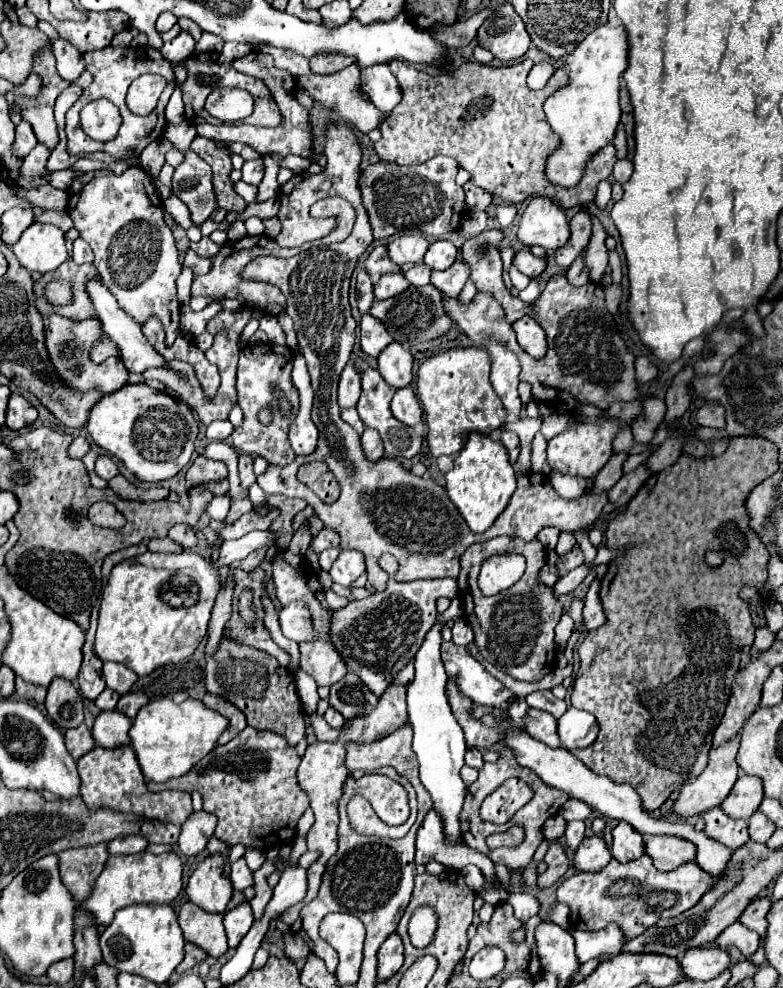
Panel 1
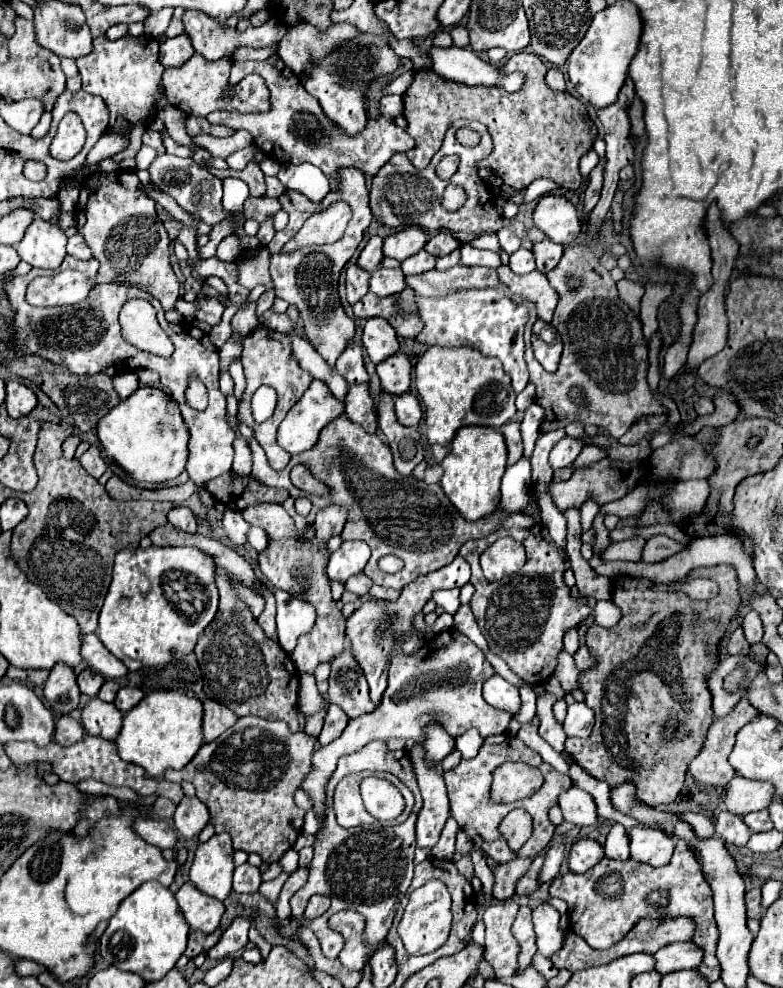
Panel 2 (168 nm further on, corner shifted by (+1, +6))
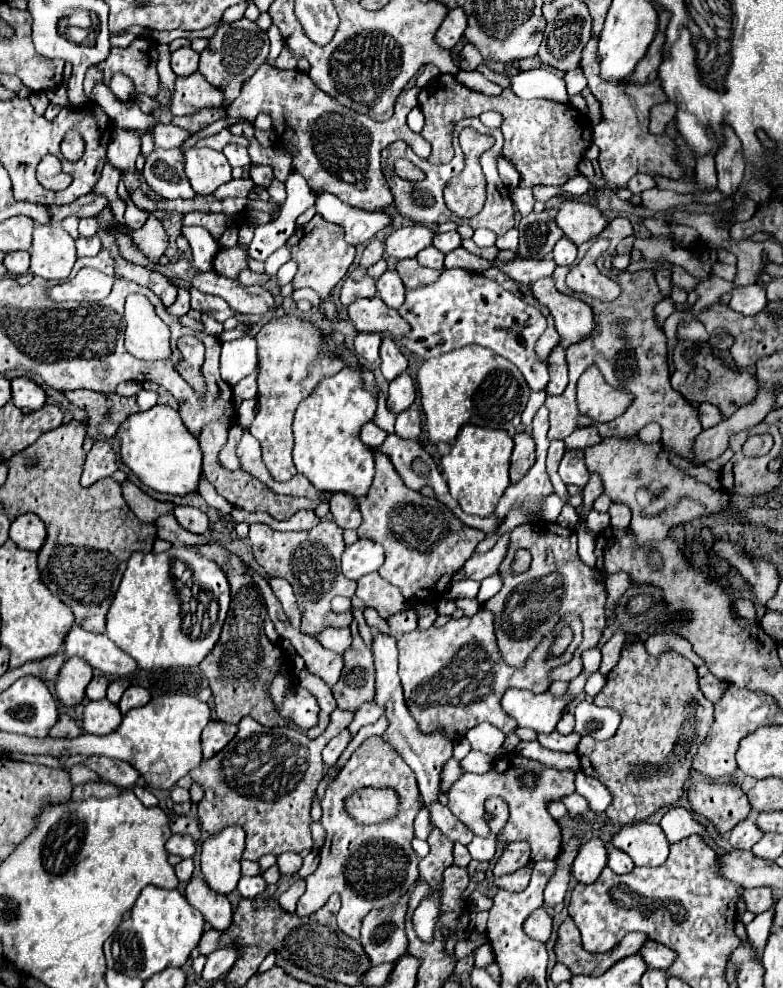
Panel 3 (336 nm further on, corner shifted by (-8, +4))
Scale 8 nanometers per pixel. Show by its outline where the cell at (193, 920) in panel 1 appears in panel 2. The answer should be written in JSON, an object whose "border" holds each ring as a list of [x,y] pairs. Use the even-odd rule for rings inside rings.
{"border":[[[186,882],[176,892],[176,900],[192,930],[200,930],[202,934],[212,934],[220,926],[224,904],[216,898],[200,894],[192,882]]]}

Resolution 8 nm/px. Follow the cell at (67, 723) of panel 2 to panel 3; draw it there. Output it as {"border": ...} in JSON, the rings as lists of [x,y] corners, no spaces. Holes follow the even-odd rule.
{"border":[[[59,714],[57,724],[49,730],[49,734],[53,738],[75,738],[79,734],[83,734],[83,730],[77,726],[77,722],[69,716],[69,714]]]}

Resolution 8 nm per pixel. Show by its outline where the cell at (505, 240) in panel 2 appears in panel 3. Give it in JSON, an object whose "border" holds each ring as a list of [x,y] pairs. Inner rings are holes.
{"border":[[[479,228],[474,230],[472,239],[479,247],[488,247],[495,244],[497,236],[490,230]]]}

